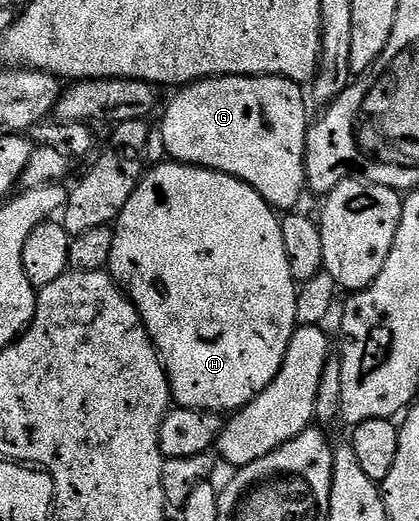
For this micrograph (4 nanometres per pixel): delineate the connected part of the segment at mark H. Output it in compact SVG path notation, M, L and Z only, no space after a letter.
M163 162L145 171L140 183L136 185L134 194L130 194L126 206L120 211L120 217L115 220L114 246L110 250L107 271L121 292L138 310L148 331L148 337L152 339L156 353L160 355L164 372L168 376L168 384L172 388L173 401L179 407L192 408L196 412L231 414L240 408L245 408L258 394L262 394L262 390L266 390L266 386L270 386L270 382L274 382L286 358L286 346L290 346L290 338L298 327L296 322L298 281L290 274L290 262L286 258L286 242L282 242L280 222L281 217L277 215L272 205L266 203L246 182L228 176L225 172L175 162Z

